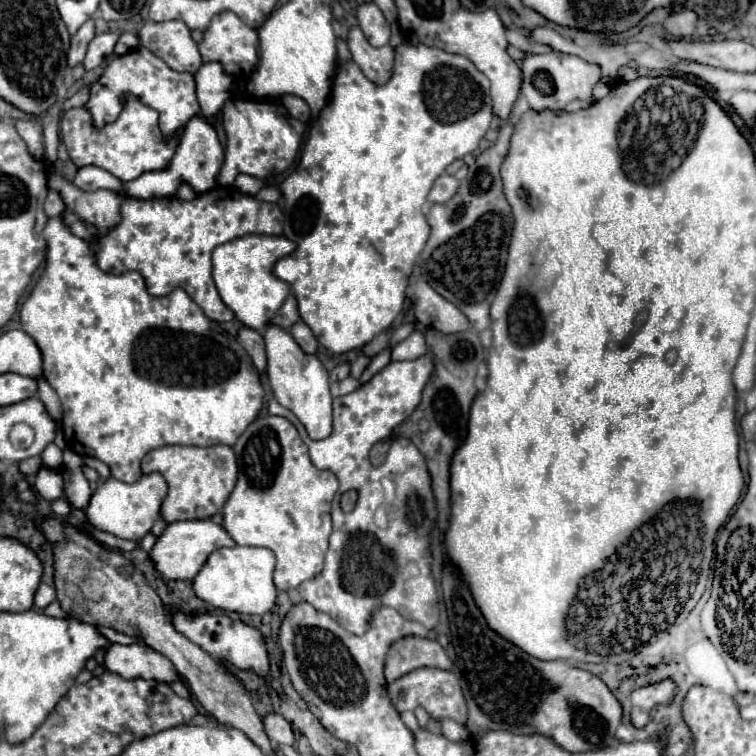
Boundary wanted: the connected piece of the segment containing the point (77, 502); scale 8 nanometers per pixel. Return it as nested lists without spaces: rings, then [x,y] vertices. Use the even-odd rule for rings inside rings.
[[[65,448],[63,450],[63,462],[65,462],[65,472],[63,472],[63,480],[65,480],[65,494],[67,494],[67,502],[73,508],[85,510],[87,502],[91,500],[91,486],[87,482],[87,478],[81,472],[83,466],[83,458],[79,454],[75,454],[73,450]]]

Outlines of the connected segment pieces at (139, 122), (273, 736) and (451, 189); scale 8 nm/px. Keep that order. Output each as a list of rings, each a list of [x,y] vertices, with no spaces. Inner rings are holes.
[[[123,94],[123,108],[115,122],[97,128],[93,124],[91,112],[87,108],[71,108],[65,112],[61,124],[61,140],[69,152],[69,158],[77,168],[83,166],[97,166],[111,172],[121,182],[131,182],[139,178],[143,172],[151,170],[165,170],[177,150],[183,130],[177,130],[169,140],[163,136],[159,128],[159,112],[151,106],[143,104],[133,94]]]
[[[267,714],[263,718],[263,724],[265,724],[265,732],[269,736],[269,740],[273,744],[293,744],[295,742],[295,736],[293,736],[293,730],[291,730],[291,724],[279,716],[279,714]]]
[[[443,174],[433,182],[433,188],[429,192],[429,202],[447,202],[453,198],[457,188],[459,188],[459,180],[455,176]]]

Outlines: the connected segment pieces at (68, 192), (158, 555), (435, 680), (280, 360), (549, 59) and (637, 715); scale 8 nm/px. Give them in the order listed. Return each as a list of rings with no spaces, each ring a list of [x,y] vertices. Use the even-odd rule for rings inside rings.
[[[49,176],[49,188],[61,192],[67,210],[75,210],[75,214],[83,214],[87,222],[95,222],[95,226],[115,226],[119,222],[119,202],[121,196],[111,190],[83,192],[75,184],[63,180],[61,176]]]
[[[183,520],[171,522],[149,554],[165,580],[193,580],[207,562],[209,554],[225,546],[235,546],[235,540],[221,524],[215,524],[213,520]]]
[[[419,668],[413,670],[409,674],[405,674],[403,678],[397,678],[395,682],[389,684],[389,698],[393,702],[393,706],[399,712],[405,710],[415,710],[417,706],[423,706],[431,718],[441,720],[441,718],[451,718],[459,724],[467,722],[467,706],[465,706],[465,698],[459,686],[457,676],[451,670],[441,670],[441,668]]]
[[[269,322],[263,338],[267,350],[267,376],[277,402],[301,420],[311,438],[327,438],[327,434],[331,434],[331,394],[327,370],[317,356],[309,356],[301,350],[289,330]]]
[[[547,52],[547,54],[535,54],[527,56],[521,64],[523,70],[523,84],[521,94],[527,98],[529,106],[533,110],[561,110],[573,100],[587,100],[591,98],[593,86],[601,78],[599,64],[591,64],[579,56],[573,54],[561,54],[561,52]]]
[[[663,680],[659,684],[635,690],[631,696],[631,724],[635,728],[641,728],[641,724],[645,724],[649,720],[651,708],[657,704],[663,704],[663,702],[671,702],[675,692],[677,692],[677,688],[671,680]]]

